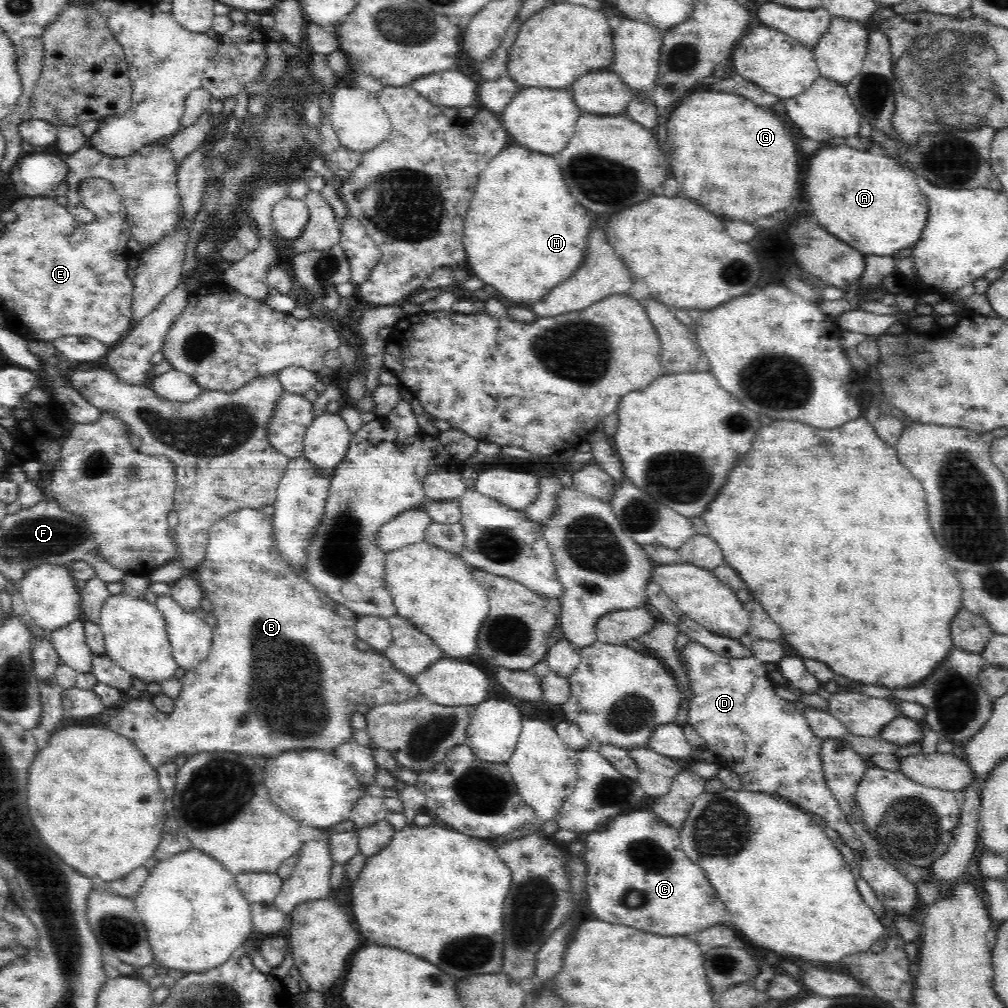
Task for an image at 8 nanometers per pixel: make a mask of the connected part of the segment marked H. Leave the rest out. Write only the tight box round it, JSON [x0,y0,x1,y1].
[464,144,592,303]

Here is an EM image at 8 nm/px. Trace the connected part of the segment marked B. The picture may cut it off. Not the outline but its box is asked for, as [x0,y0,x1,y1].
[108,457,419,796]

